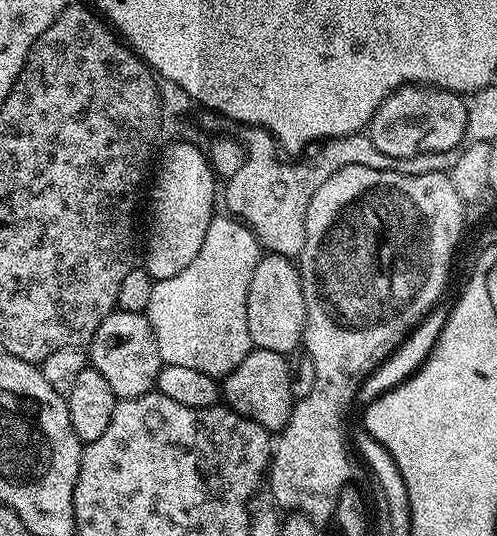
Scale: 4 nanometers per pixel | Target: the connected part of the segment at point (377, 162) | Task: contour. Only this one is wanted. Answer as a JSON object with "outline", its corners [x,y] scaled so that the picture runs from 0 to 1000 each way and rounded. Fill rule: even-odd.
{"outline":[[[489,237],[479,244],[477,256],[493,280],[493,291],[485,319],[477,319],[477,326],[455,340],[457,382],[467,390],[459,392],[513,437],[537,472],[588,483],[600,481],[614,461],[618,381],[630,371],[638,349],[662,334],[662,326],[678,326],[678,319],[712,308],[751,312],[759,319],[791,319],[799,326],[899,323],[911,304],[920,304],[926,287],[924,278],[905,278],[829,293],[775,289],[775,282],[765,282],[759,267],[751,267],[736,246],[724,244],[652,261],[620,300],[567,300],[553,293],[557,265],[539,241]]]}

